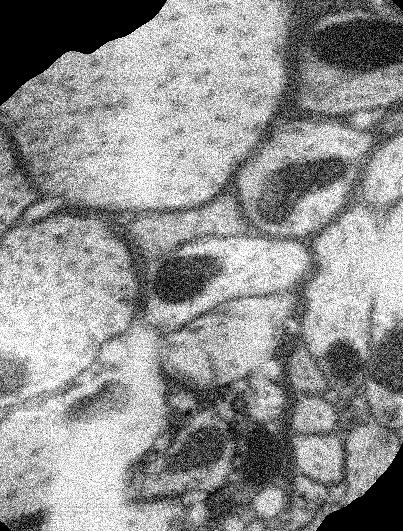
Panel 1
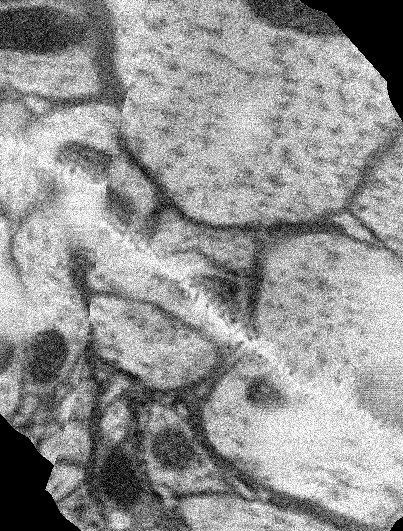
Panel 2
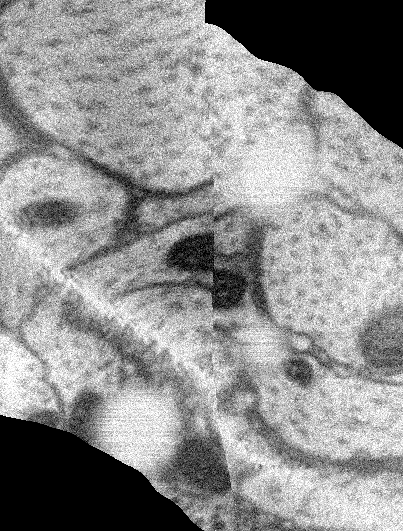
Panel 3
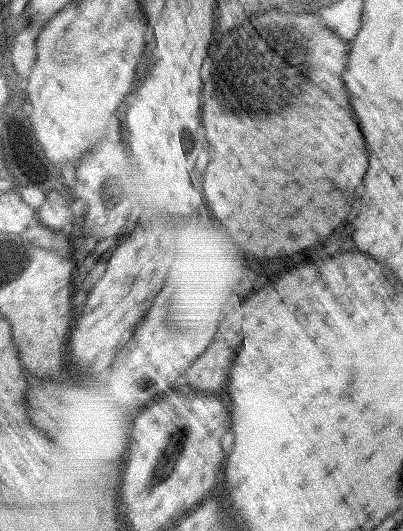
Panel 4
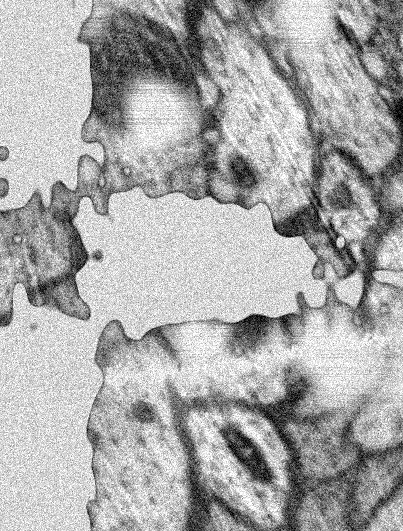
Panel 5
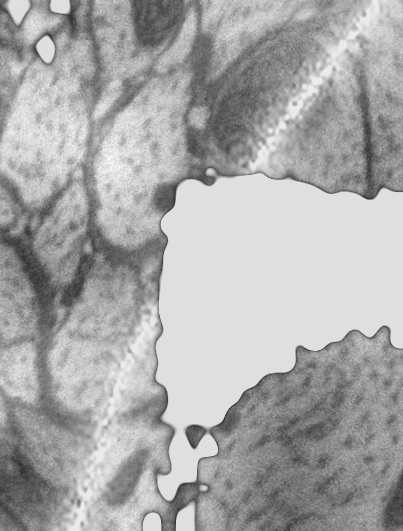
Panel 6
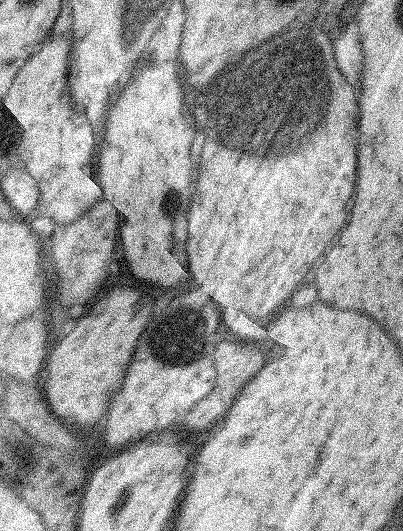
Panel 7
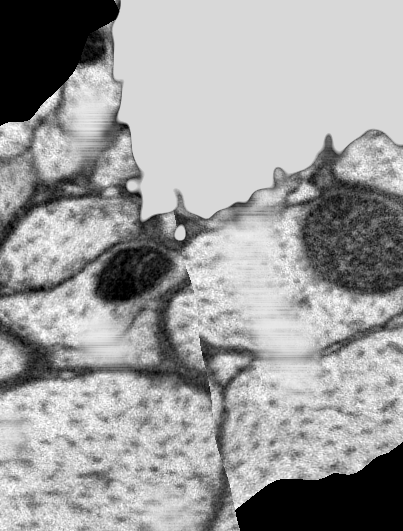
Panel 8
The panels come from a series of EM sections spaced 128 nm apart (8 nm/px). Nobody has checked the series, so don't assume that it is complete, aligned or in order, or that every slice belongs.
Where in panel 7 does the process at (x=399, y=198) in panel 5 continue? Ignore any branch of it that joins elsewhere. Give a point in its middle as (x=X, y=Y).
(x=21, y=190)

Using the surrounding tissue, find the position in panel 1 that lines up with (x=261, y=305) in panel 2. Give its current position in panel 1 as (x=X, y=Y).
(x=144, y=281)

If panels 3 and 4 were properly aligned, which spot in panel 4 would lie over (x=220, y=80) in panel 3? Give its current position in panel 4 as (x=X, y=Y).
(x=390, y=347)

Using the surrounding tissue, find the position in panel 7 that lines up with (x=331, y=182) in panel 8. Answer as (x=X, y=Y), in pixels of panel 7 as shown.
(x=203, y=111)

